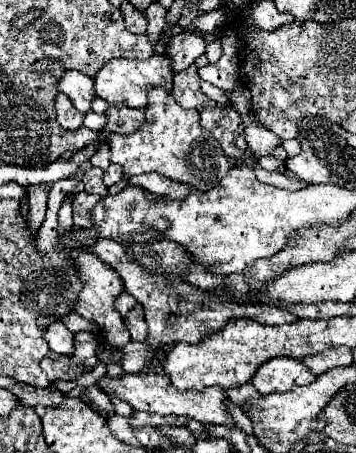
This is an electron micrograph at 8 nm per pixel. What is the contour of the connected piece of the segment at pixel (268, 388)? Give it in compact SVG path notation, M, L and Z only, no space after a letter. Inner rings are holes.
M274 357L254 373L250 383L258 393L268 395L290 391L296 385L310 385L314 379L316 375L312 375L306 365L302 365L302 361L294 361L290 357Z

